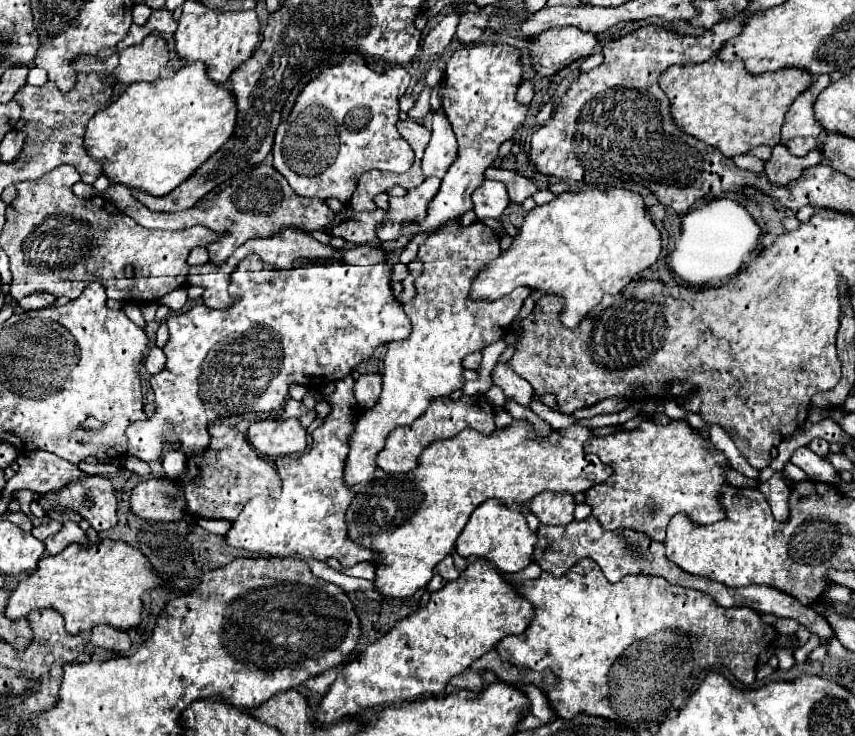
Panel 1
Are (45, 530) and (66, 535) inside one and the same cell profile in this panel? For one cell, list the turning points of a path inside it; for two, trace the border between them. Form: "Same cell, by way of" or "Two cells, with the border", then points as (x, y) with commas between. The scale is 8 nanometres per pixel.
Two cells, with the border (44, 541), (47, 538), (50, 538), (51, 536), (57, 534), (57, 532), (59, 532), (62, 526), (62, 520)

